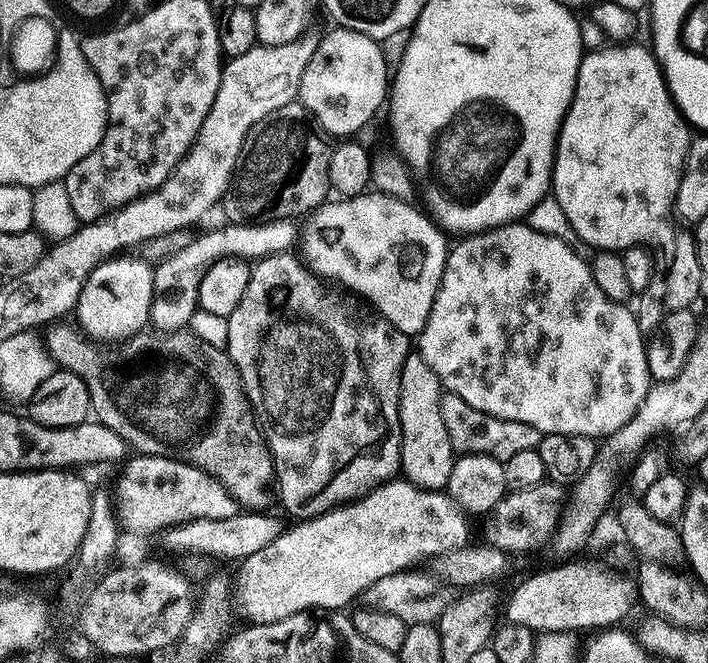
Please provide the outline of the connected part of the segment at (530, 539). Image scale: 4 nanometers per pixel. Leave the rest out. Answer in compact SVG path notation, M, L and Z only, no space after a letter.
M545 482L530 486L530 490L505 492L504 497L494 505L488 520L487 543L500 548L505 554L512 552L536 552L544 543L555 537L556 529L562 520L560 502L566 492L565 485Z

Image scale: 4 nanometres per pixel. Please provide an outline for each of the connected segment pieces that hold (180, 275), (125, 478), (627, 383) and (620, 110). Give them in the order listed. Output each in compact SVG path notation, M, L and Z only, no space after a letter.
M295 219L275 220L274 222L266 222L265 224L229 224L225 223L224 228L216 228L213 232L206 232L202 236L197 235L191 242L190 246L186 246L186 250L182 250L179 254L174 254L174 258L166 258L161 264L155 265L152 281L154 282L154 290L152 291L152 309L148 315L151 327L157 332L179 332L187 329L192 323L192 316L198 310L198 301L200 298L200 283L206 274L206 270L210 270L210 266L214 266L214 262L225 258L235 258L245 262L255 262L264 259L266 256L279 256L297 247L298 230L296 234Z
M136 454L124 466L116 496L118 519L127 531L129 528L132 532L156 534L171 528L173 524L185 524L202 518L221 520L237 515L238 505L235 497L228 492L228 487L211 473L192 464L183 464L180 460L165 456Z
M513 222L487 232L473 232L457 240L460 241L453 243L448 249L446 266L438 286L438 294L434 298L434 306L430 310L430 318L418 337L419 354L426 358L426 366L430 366L434 374L438 374L441 389L458 394L458 398L462 398L462 402L470 402L474 410L482 410L494 418L510 422L526 422L526 426L534 426L542 434L615 437L626 426L626 422L632 420L650 387L646 340L640 337L640 324L636 321L635 314L626 308L628 306L625 303L606 298L606 294L598 290L591 263L587 259L583 260L575 252L577 249L573 245L550 234L542 234L526 222Z
M636 43L598 48L581 59L572 105L560 124L552 158L550 192L570 218L577 241L617 254L645 243L644 224L660 224L670 216L690 143L690 125L676 107L653 49Z

